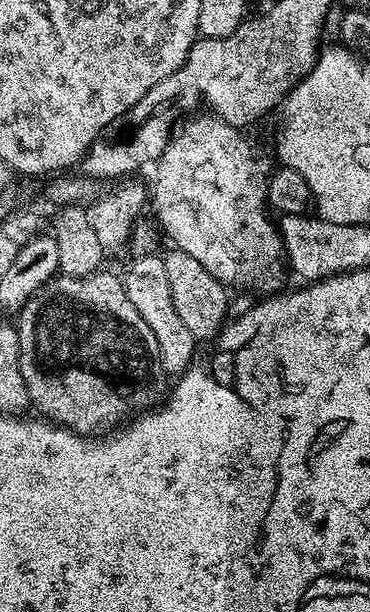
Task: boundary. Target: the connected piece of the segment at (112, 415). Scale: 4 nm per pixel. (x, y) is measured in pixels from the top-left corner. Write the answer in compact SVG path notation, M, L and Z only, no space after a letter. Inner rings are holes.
M100 271L84 277L56 275L28 299L17 313L21 347L21 379L29 391L33 409L40 418L64 425L72 433L102 435L128 420L127 409L140 405L146 411L165 397L163 364L159 361L157 339L137 307L129 303L122 280Z

